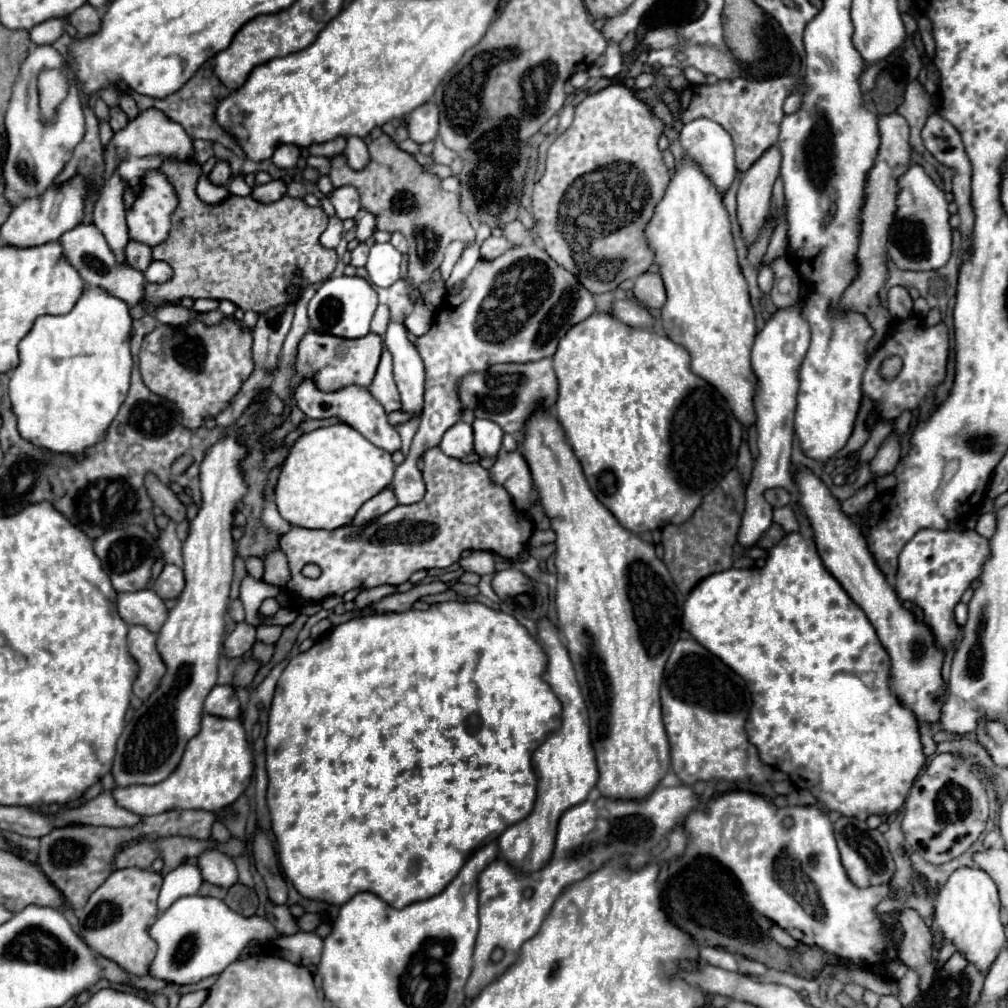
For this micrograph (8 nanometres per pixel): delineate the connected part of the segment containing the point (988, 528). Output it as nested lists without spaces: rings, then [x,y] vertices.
[[[982,514],[976,524],[976,532],[984,538],[990,538],[994,534],[994,514]]]

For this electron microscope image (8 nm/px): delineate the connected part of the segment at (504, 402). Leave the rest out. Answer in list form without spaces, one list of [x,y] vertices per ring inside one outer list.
[[[552,358],[526,364],[496,364],[486,372],[468,374],[460,380],[460,400],[464,410],[474,410],[476,418],[488,418],[496,422],[508,434],[524,430],[528,418],[536,410],[552,410],[556,396],[558,382],[552,368]]]

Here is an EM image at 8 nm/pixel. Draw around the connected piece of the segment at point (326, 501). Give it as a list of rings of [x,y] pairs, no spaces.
[[[334,424],[302,434],[282,466],[274,502],[284,520],[302,528],[334,530],[346,526],[358,508],[382,492],[394,476],[392,456],[376,448],[358,430],[348,424]]]

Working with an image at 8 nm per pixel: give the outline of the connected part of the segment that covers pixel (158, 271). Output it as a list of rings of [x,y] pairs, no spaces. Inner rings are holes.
[[[154,260],[154,262],[148,266],[148,270],[144,272],[144,276],[146,276],[148,282],[162,284],[162,282],[170,280],[170,276],[172,276],[172,268],[170,268],[166,262],[162,262],[162,260]]]

